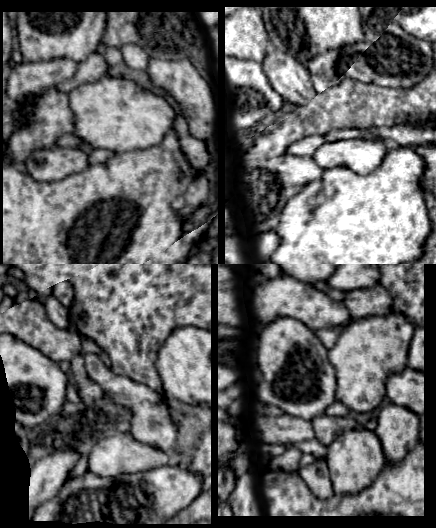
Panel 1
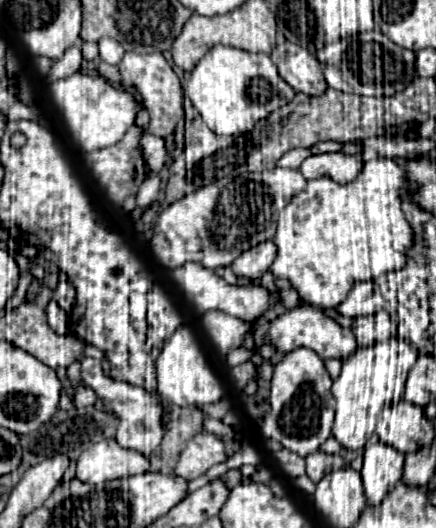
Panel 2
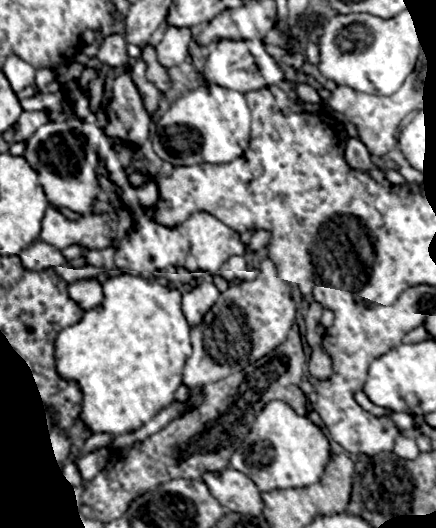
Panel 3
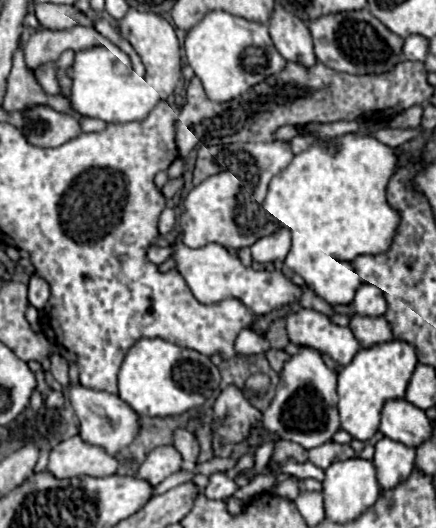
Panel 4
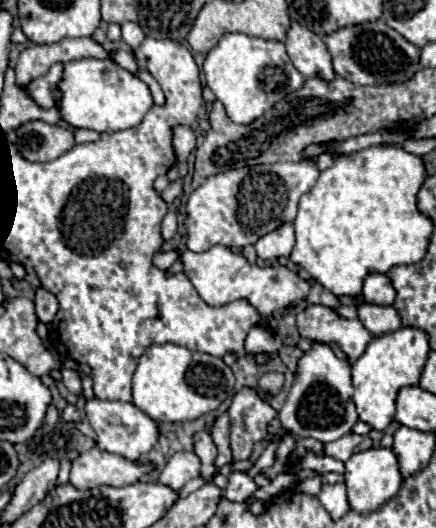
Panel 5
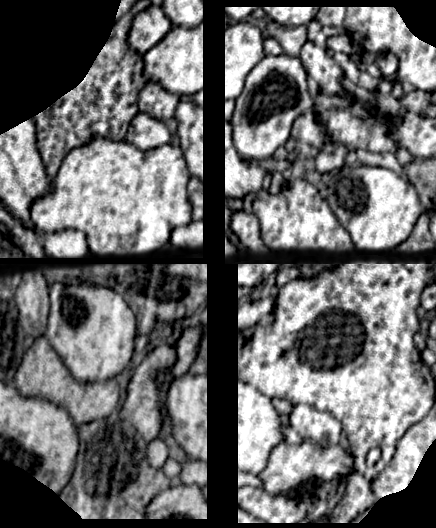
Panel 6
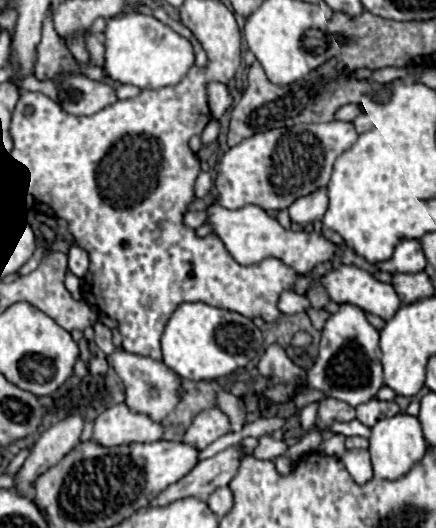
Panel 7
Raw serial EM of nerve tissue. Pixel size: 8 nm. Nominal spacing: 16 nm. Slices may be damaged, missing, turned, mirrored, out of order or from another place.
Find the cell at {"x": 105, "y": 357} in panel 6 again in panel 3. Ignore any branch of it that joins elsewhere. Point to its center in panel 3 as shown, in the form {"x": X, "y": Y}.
{"x": 283, "y": 450}

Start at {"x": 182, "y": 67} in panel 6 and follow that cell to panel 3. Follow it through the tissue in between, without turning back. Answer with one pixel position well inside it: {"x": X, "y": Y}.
{"x": 10, "y": 224}

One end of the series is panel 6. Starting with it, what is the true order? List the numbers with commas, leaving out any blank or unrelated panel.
6, 1, 2, 7, 4, 5, 3

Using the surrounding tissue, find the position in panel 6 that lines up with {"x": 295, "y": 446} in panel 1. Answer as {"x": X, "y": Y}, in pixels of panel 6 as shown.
{"x": 326, "y": 47}

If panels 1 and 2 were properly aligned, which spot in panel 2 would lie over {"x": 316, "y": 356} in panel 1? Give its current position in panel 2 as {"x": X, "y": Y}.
{"x": 322, "y": 387}

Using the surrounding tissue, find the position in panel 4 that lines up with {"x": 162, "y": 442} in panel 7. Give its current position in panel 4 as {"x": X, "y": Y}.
{"x": 115, "y": 477}

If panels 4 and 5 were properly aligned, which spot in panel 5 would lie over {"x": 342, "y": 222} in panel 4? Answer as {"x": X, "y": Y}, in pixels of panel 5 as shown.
{"x": 374, "y": 235}

